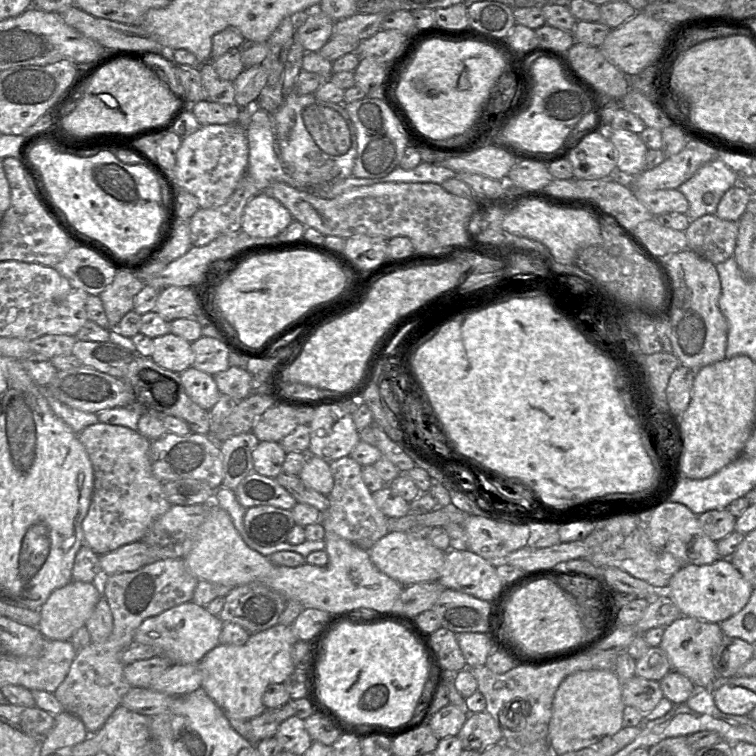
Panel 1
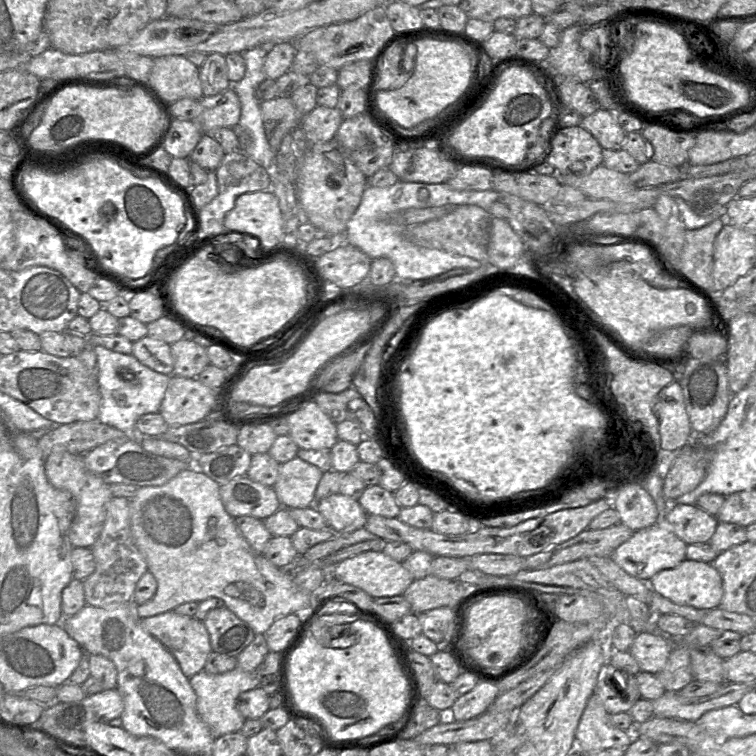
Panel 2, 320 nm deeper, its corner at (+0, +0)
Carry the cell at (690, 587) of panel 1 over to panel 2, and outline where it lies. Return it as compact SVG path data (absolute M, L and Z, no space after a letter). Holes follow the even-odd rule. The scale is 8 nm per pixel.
M685 559L671 569L664 569L655 574L650 580L651 589L670 599L674 603L687 605L699 610L719 607L723 597L723 584L720 573L712 563Z

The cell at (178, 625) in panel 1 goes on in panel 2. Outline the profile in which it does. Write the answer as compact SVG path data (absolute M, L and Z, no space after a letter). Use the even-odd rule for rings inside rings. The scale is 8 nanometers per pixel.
M174 611L164 612L141 619L143 629L159 640L174 656L182 673L190 679L204 670L206 660L212 652L209 633L203 621L194 617L178 614Z

